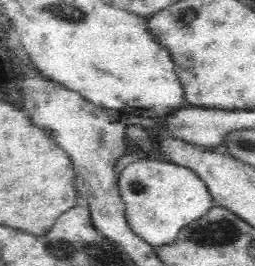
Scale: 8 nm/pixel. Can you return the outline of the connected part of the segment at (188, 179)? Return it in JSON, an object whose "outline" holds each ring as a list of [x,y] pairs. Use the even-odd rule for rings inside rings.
{"outline":[[[139,158],[126,165],[119,174],[118,184],[131,230],[150,246],[171,244],[187,224],[214,206],[207,184],[191,168],[160,158]]]}

